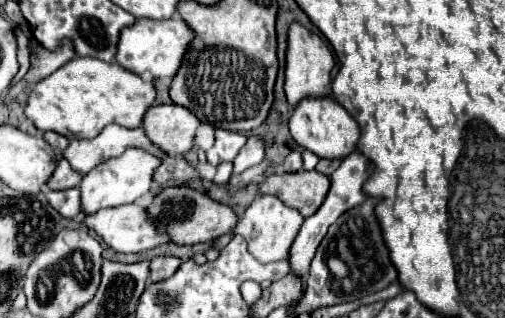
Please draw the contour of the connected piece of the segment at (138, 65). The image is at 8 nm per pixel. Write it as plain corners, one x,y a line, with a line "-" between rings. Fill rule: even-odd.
181,17
169,21
149,21
137,19
133,25
121,31
121,41
117,45
117,63
133,73
151,71
153,77
173,77
181,65
183,53
193,39
193,31
185,25

